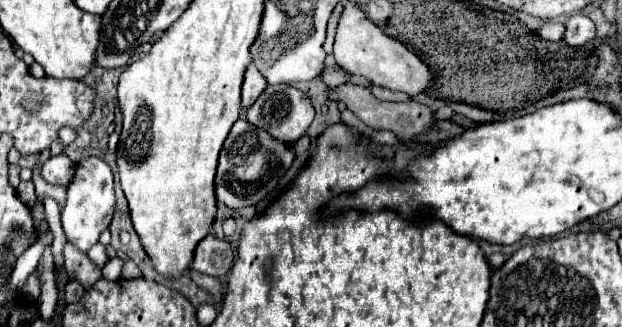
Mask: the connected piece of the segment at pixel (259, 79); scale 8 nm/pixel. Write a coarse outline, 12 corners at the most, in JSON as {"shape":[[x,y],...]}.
{"shape":[[249,65],[243,81],[243,111],[267,87],[265,77],[257,67]]}

